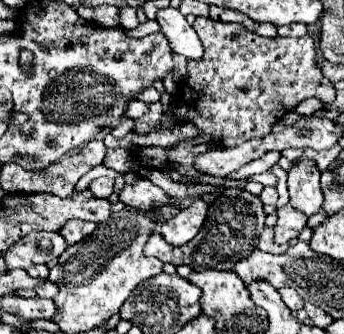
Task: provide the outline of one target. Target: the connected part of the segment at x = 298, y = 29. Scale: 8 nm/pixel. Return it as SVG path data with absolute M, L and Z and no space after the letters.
M288 24L288 26L278 26L280 36L304 36L308 34L308 28L304 24Z

